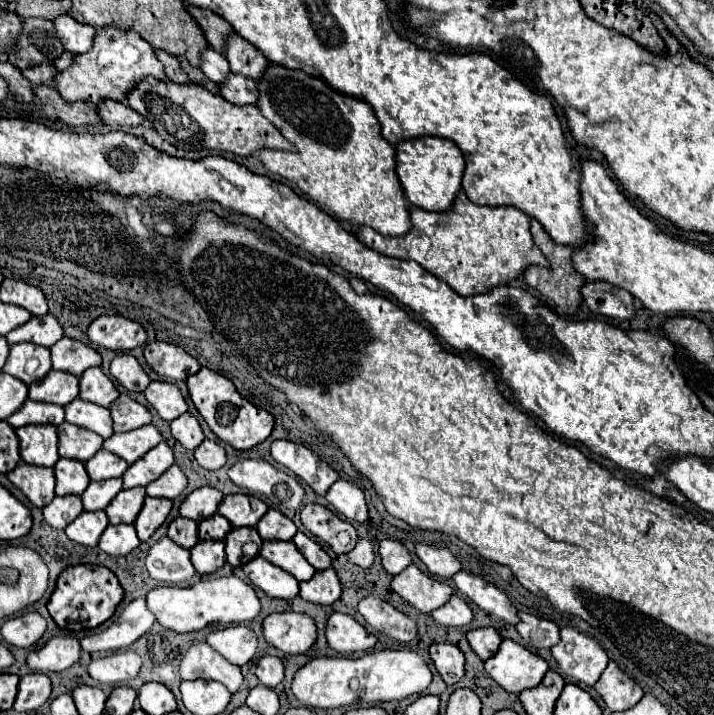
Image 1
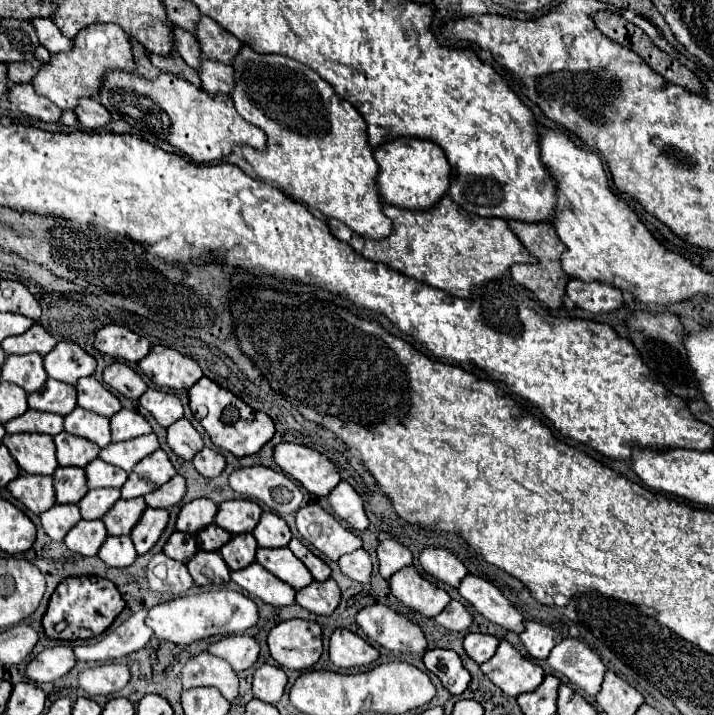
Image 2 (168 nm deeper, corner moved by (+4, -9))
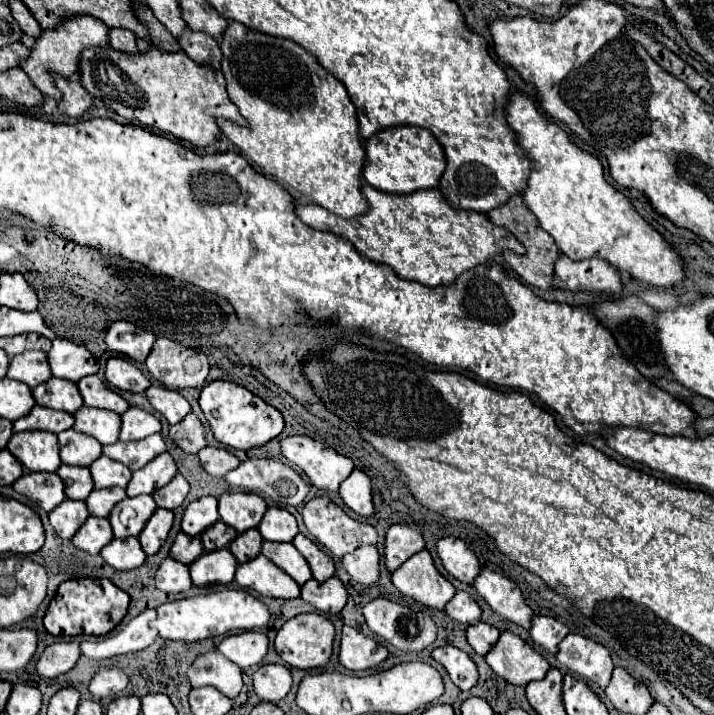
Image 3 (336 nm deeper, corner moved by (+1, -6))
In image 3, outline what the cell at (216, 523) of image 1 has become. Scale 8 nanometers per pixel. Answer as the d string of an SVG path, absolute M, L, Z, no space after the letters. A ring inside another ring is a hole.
M216 521L212 527L208 527L200 539L202 539L202 545L206 551L214 551L214 549L222 549L222 547L228 547L230 541L234 541L234 537L238 535L238 531L234 531L232 527L228 527L226 523L222 521Z

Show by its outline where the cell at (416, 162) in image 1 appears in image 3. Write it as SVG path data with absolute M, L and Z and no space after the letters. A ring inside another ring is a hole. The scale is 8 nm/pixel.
M390 127L370 137L364 143L366 149L366 165L362 177L384 193L414 193L420 189L436 189L440 177L446 169L446 155L442 145L434 139L428 129L422 127Z

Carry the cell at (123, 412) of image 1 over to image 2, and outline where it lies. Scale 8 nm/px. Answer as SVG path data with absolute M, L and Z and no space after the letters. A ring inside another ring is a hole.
M121 410L111 418L111 434L113 442L131 440L137 436L145 436L151 432L151 424L135 410Z

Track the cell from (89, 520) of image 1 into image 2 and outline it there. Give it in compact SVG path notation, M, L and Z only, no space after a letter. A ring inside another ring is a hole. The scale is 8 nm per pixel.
M81 520L65 536L67 548L83 556L95 556L105 540L107 540L107 530L101 520L91 520L91 522Z

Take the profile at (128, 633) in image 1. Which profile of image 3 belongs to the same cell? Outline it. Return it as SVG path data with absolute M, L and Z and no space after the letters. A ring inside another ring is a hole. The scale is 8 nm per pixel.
M154 609L142 611L134 617L120 633L104 637L104 639L86 639L80 643L82 653L90 659L110 659L122 653L134 653L146 649L158 637L158 631L150 627L150 621L156 617Z

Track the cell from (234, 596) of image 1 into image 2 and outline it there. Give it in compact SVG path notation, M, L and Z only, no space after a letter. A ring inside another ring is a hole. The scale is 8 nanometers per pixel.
M217 590L217 592L201 592L193 596L181 596L171 602L157 604L149 610L147 626L155 632L157 638L169 640L173 644L191 644L195 640L203 640L209 636L227 636L227 634L241 634L253 628L259 620L257 604L235 592L235 590Z

